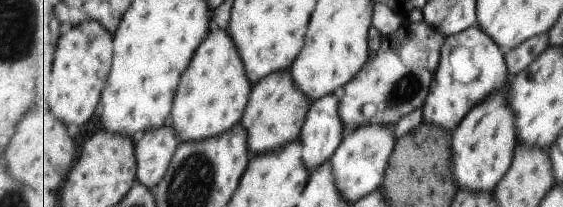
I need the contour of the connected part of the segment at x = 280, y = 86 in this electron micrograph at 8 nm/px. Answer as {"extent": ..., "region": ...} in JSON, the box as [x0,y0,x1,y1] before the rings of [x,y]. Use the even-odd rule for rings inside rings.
{"extent":[241,72,313,154],"region":[[[289,72],[273,74],[271,78],[265,78],[265,82],[254,85],[241,122],[245,130],[249,130],[249,150],[253,150],[253,154],[267,154],[297,141],[302,136],[312,106],[313,98],[301,94],[295,88]]]}

